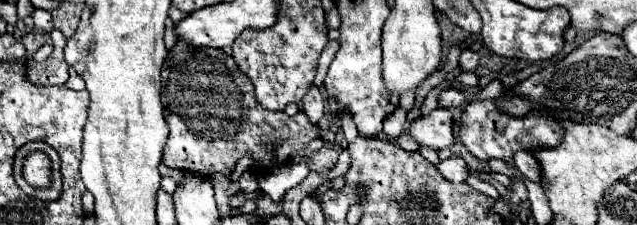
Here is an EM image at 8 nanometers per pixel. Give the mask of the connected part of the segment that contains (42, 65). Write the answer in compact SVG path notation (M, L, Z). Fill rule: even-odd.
M51 30L53 41L53 54L45 62L27 62L25 76L29 82L39 84L39 86L61 86L69 78L69 66L64 60L64 48L67 38L59 30Z

